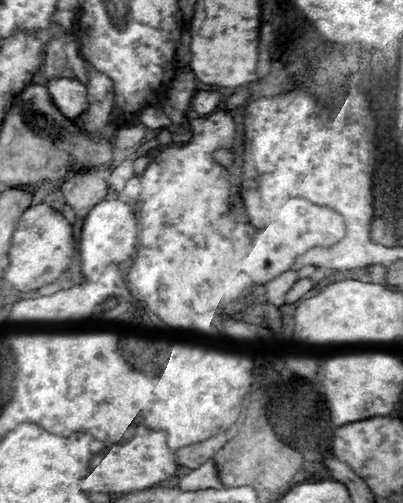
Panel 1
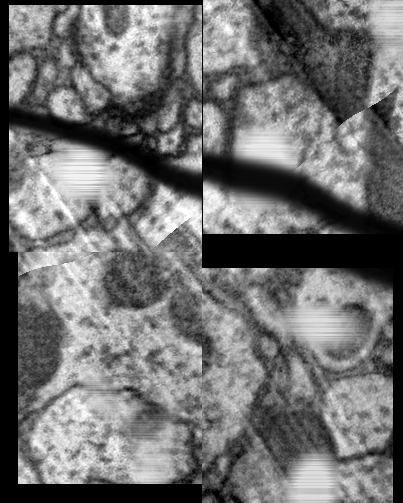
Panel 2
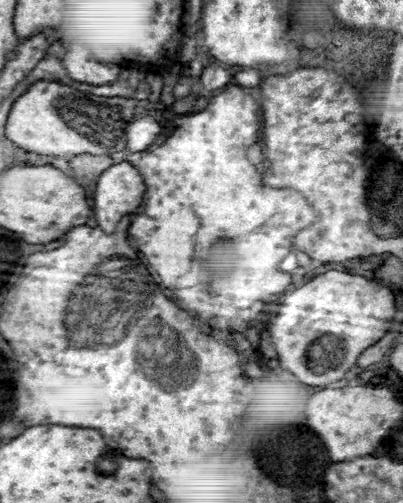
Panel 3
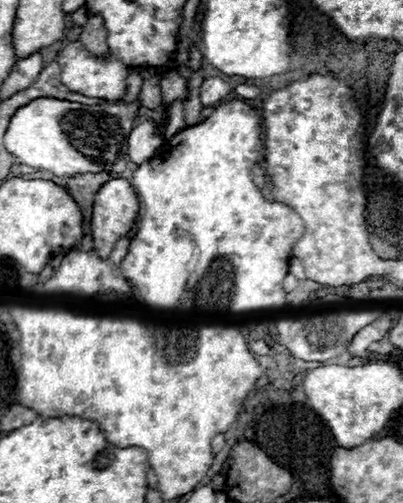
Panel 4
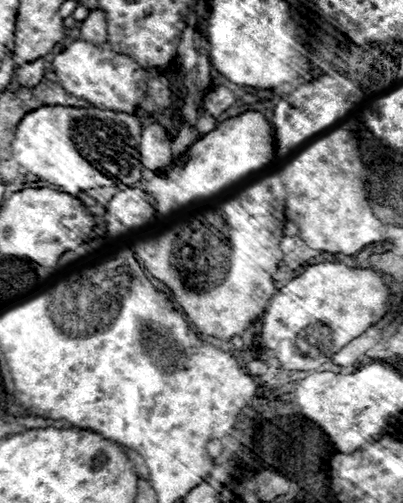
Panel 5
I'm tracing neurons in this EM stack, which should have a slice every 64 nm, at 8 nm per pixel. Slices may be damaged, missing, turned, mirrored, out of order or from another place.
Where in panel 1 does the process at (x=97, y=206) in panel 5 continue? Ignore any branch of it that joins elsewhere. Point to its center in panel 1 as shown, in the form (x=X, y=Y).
(x=83, y=193)

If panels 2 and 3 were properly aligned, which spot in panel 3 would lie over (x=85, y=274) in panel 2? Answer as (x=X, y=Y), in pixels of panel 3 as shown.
(x=47, y=315)

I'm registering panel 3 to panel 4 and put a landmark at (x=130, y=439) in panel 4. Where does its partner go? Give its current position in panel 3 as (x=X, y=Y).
(x=129, y=449)

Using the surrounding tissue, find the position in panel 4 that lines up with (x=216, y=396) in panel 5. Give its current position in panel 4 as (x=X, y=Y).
(x=222, y=383)

